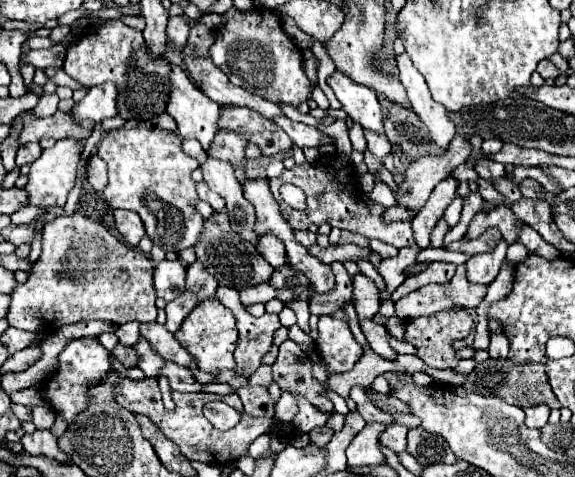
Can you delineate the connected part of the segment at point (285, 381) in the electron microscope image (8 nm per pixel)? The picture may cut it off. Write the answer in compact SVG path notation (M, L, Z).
M284 341L280 345L280 353L276 363L272 365L274 383L288 393L298 393L306 397L316 409L322 413L332 413L332 401L326 397L324 387L312 377L312 363L306 353L294 343Z

